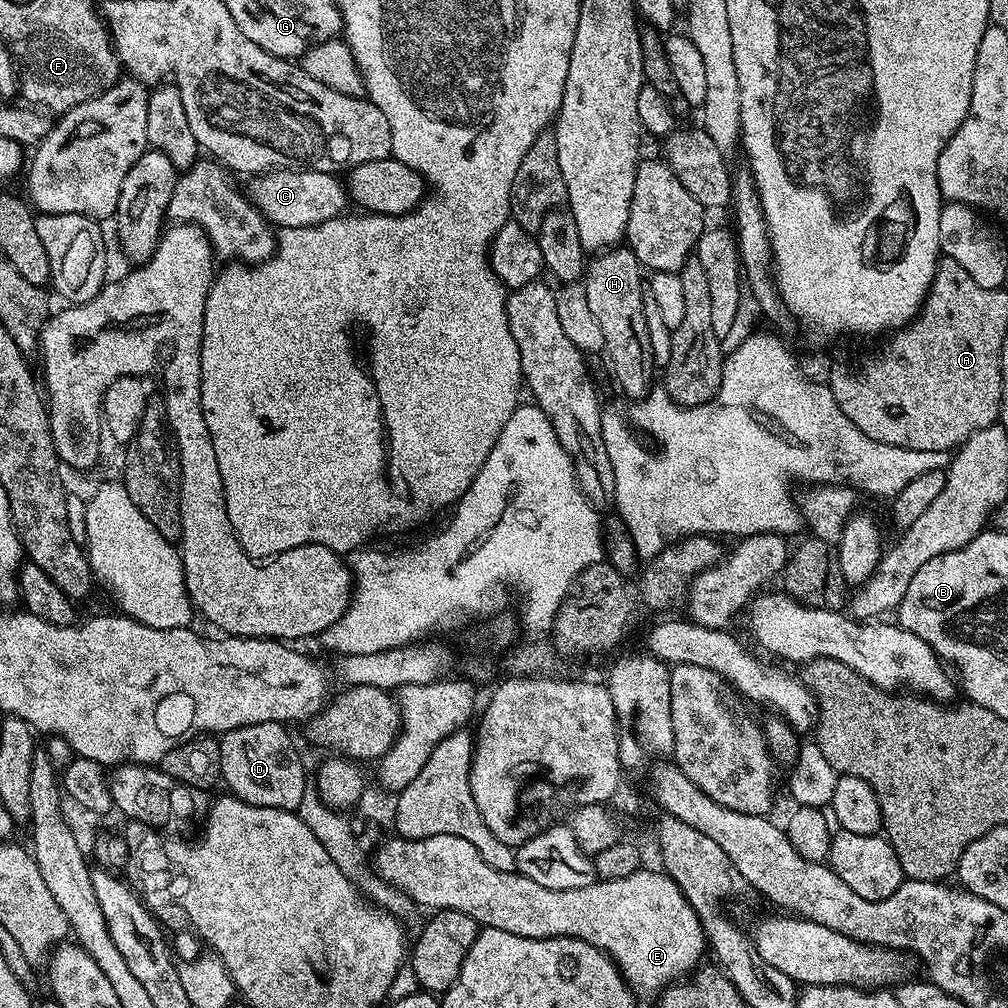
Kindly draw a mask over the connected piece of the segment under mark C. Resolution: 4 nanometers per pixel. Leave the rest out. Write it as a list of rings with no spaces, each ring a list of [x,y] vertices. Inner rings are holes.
[[[284,166],[279,170],[269,170],[253,175],[249,179],[252,181],[249,182],[248,188],[246,187],[246,195],[252,205],[277,229],[314,226],[333,220],[335,216],[341,215],[347,209],[344,207],[349,207],[348,189],[342,183],[341,177],[340,180],[338,177],[339,175],[330,172],[315,172],[311,167],[297,170],[292,166]]]

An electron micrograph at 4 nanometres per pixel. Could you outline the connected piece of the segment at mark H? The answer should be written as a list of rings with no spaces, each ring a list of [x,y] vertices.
[[[617,246],[593,255],[587,261],[582,283],[586,302],[602,330],[603,355],[608,355],[612,376],[616,384],[632,402],[643,399],[654,387],[652,375],[658,372],[654,354],[650,350],[650,330],[644,313],[645,277],[640,277],[642,265],[631,248]]]

